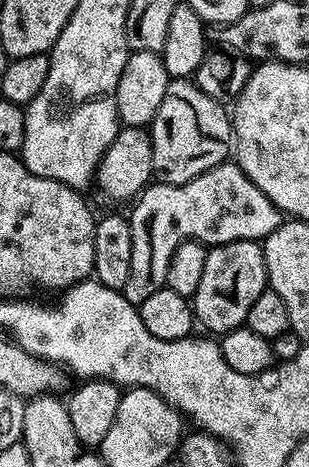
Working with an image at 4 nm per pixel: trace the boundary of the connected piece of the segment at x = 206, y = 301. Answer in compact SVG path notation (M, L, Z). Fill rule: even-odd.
M230 241L207 249L205 271L201 271L201 283L193 298L193 317L208 329L208 334L222 335L238 329L246 322L249 307L253 307L257 295L268 288L267 268L263 247L257 241Z

